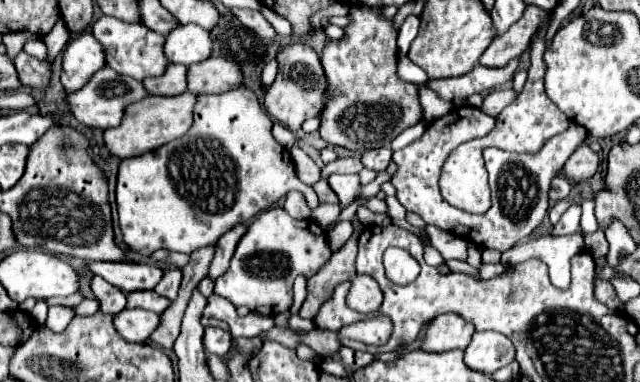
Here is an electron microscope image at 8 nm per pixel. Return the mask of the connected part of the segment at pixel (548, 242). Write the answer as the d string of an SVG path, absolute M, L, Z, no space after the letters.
M545 235L539 239L531 239L527 243L515 245L502 253L501 263L503 265L514 265L521 263L530 257L543 259L549 267L549 279L553 285L567 289L569 287L569 275L571 265L569 259L583 249L583 235Z

